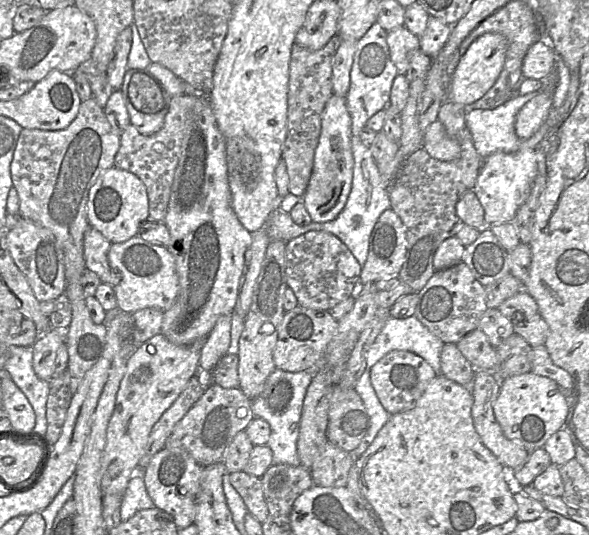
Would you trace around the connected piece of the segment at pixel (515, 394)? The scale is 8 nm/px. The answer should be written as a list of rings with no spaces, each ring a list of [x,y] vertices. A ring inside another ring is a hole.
[[[527,372],[500,380],[500,392],[494,403],[495,418],[509,439],[521,443],[529,452],[542,448],[547,440],[566,425],[569,401],[552,379]]]

